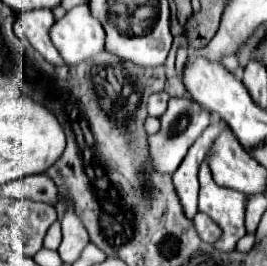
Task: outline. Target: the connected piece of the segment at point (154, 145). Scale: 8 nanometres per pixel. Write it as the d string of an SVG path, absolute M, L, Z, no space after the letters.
M169 99L167 111L159 117L161 127L155 135L147 137L147 149L149 149L149 161L151 161L151 169L155 173L161 175L171 175L177 171L177 167L181 165L185 153L189 151L189 147L197 141L197 137L209 127L211 123L211 113L205 111L201 105L197 105L191 99Z

